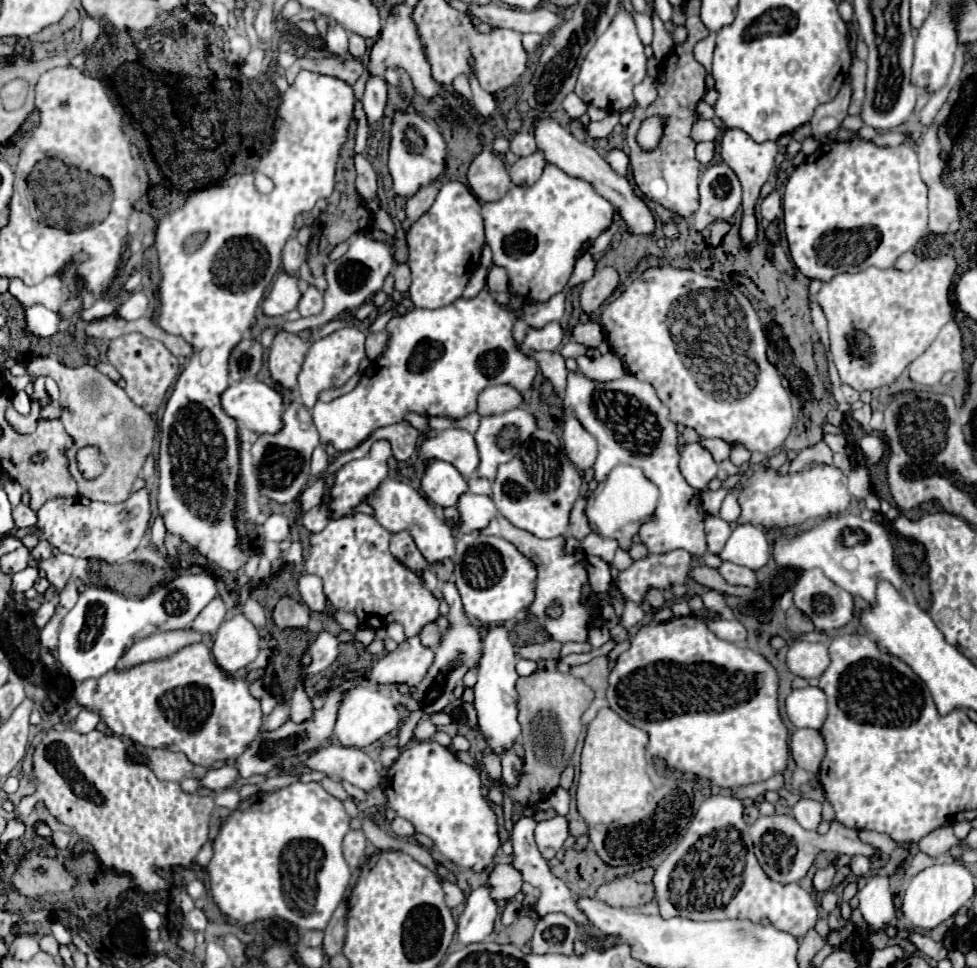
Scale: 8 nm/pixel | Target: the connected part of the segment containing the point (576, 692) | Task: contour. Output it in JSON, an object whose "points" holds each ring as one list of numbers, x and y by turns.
{"points":[[558,669,536,671,528,677,518,677,518,723,522,727,522,771,520,783,508,787,502,779,494,781,494,787,506,793,518,805,530,805,548,799,548,795,558,787,560,773,570,763,576,747,576,739,582,731,582,713,594,701,594,691,570,673,560,673]]}

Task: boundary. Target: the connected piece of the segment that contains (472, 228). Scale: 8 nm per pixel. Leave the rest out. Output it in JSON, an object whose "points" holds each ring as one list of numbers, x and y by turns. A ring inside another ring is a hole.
{"points":[[444,183,434,205,408,231,408,265,412,269,412,285,408,299,416,307,438,309,458,297,480,265,480,251,484,245,484,225,480,217,480,203,464,183]]}

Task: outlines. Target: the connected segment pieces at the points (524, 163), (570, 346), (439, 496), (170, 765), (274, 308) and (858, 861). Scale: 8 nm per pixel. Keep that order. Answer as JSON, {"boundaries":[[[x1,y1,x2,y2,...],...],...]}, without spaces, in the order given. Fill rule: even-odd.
{"boundaries":[[[536,151,530,157,520,157,510,167,510,179,514,185,532,185,536,183,536,179,540,179,544,165,546,165,546,159,542,151]],[[570,341,570,343,566,343,562,349,560,349,560,353,564,355,564,357,578,357,578,355,584,355,584,353,588,353,588,349,590,347,586,347,586,345,582,345,582,343,576,343,576,341]],[[430,461,424,477,422,489,430,501,440,507,456,507,456,499,468,491,468,481,456,471,454,465,444,461]],[[152,749,146,753,146,757,150,769,162,781,180,781,186,773,194,769,194,763,186,755,180,755,178,751]],[[282,271,278,279,274,281,268,297,262,303,262,311,270,317,280,317,288,311,294,311,300,303,302,295,302,283,298,275,288,275]],[[854,855,852,863,850,863,850,869,856,877,866,877,870,873,870,859,862,857,862,855]]]}

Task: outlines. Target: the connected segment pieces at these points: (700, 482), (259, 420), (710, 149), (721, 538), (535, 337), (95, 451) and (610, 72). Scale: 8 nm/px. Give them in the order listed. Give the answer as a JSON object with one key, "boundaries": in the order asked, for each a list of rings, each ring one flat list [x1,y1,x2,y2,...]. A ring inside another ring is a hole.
{"boundaries":[[[688,443,680,451,680,471,696,491,702,491,710,479,716,477,718,463,712,459,706,447,700,443]],[[244,379,222,393,224,411,254,433,276,433,284,427,284,397,278,389,258,381]],[[698,143,696,145,696,157,702,165,708,165,714,157,714,143]],[[716,515,706,517,706,543,710,553,720,553,730,535,732,535,732,529,724,519]],[[550,321,540,329,528,327,528,335,524,335,522,347,526,351,556,351,562,343,562,327,558,321]],[[82,447,76,461,82,475,100,475,100,471,104,471,104,461,98,447]],[[620,7,610,27,604,31,604,35,600,35,600,39,596,39,592,51,586,55,580,67,580,75,578,75,578,83,574,91,588,105,622,113,632,107,634,103,632,89,644,77,646,77,644,43,638,37,634,17,624,7]]]}

